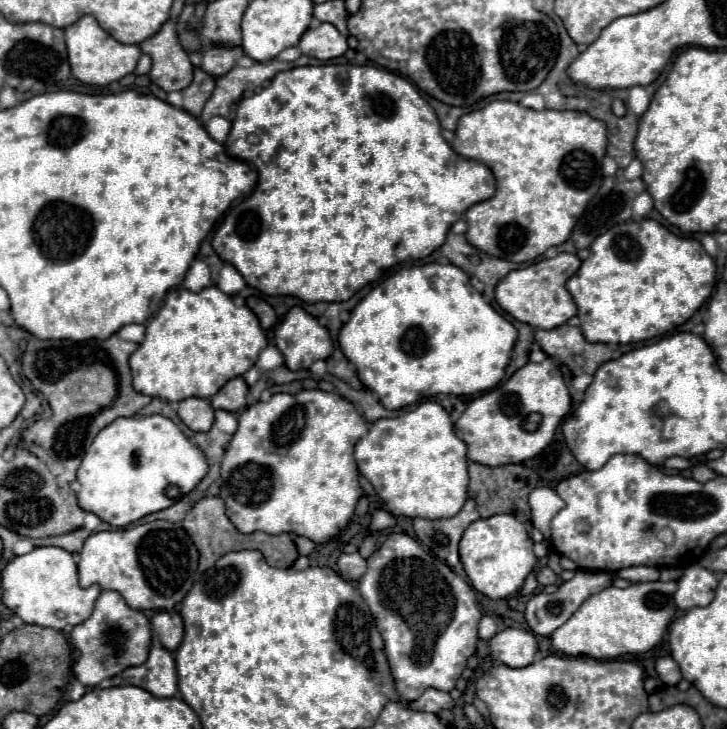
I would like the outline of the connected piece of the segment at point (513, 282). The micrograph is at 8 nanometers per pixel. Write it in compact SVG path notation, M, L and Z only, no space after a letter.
M559 253L553 259L541 259L535 265L515 269L499 281L495 289L495 299L515 319L529 323L535 329L555 329L557 325L563 325L573 315L577 315L577 305L565 289L565 281L579 269L579 265L581 261L577 255Z

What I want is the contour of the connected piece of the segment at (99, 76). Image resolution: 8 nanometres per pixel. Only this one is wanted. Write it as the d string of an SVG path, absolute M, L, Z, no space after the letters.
M83 15L73 25L65 27L65 43L67 43L67 55L73 77L87 85L109 85L113 81L119 81L121 77L135 71L135 65L141 57L141 51L137 45L123 45L115 41L105 29L99 27L97 19L93 15Z

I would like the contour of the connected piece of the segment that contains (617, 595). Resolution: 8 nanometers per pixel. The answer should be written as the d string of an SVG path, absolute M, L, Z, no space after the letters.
M675 581L661 583L635 583L625 589L607 587L601 593L591 595L565 625L553 631L551 643L559 653L565 655L587 655L593 659L615 659L627 653L645 653L653 649L663 633L669 627L671 617L675 615L673 591L677 589Z

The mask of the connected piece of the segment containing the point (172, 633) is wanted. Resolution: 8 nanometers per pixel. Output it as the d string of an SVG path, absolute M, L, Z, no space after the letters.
M159 611L151 619L151 627L165 649L175 651L179 647L183 637L183 621L177 611Z

